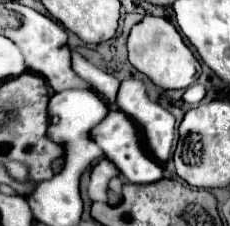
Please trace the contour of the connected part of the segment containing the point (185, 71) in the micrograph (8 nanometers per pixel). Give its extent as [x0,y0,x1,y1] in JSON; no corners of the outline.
[127,16,201,90]

